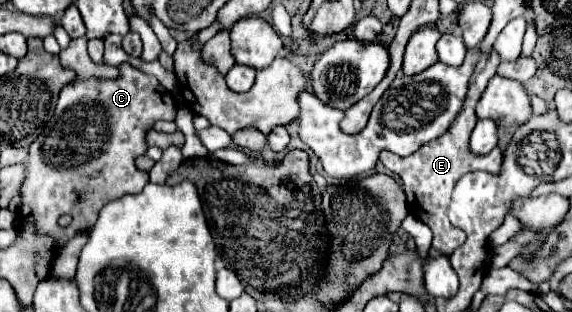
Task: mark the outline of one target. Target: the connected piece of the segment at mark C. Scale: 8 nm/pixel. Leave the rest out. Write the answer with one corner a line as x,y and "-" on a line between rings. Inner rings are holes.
124,62
118,66
120,74
118,78
88,78
82,82
74,82
62,88
54,116
48,120
42,134
30,144
30,156
26,164
26,178
20,188
20,212
18,226
34,224
36,232
42,236
50,236
56,240
56,248
64,246
70,238
74,238
78,232
90,232
98,208
102,208
106,202
120,198
122,194
138,194
148,184
148,172
138,170
134,160
142,154
146,154
146,132
158,122
158,120
174,120
176,118
176,102
166,92
166,88
154,78
144,74
142,70
134,68
132,64
-
62,214
72,216
72,224
62,228
58,226
58,218

